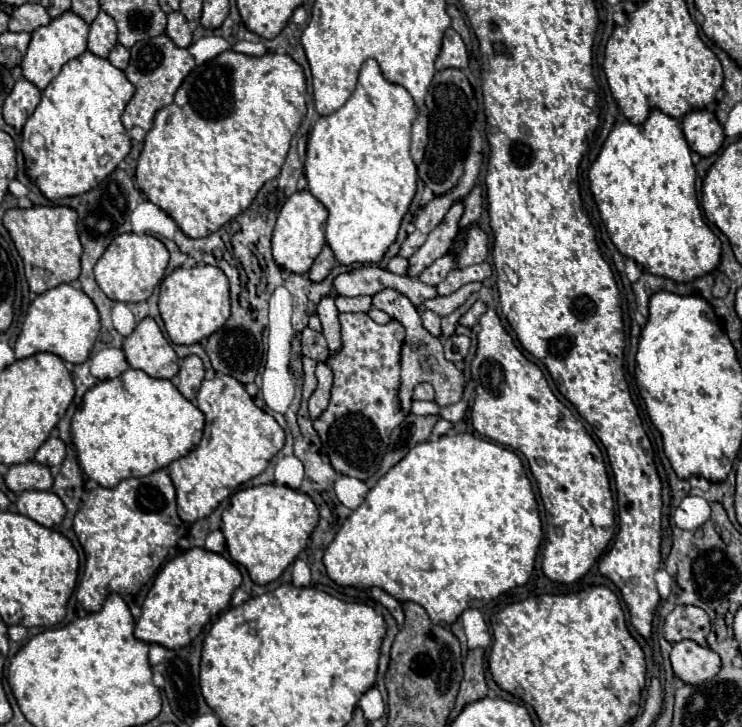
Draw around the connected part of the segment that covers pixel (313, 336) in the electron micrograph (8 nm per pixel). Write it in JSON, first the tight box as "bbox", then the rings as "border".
{"bbox":[302,327,328,361],"border":[[[306,327],[302,331],[302,355],[316,359],[316,361],[326,361],[328,359],[328,345],[326,345],[324,335]]]}

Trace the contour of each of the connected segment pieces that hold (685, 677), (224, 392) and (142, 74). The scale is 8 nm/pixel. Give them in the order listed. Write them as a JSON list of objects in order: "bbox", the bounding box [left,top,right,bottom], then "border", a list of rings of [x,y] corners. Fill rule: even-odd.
[{"bbox":[670,641,720,685],"border":[[[692,641],[674,643],[670,653],[672,669],[688,685],[698,685],[712,679],[720,671],[720,657],[708,647]]]},{"bbox":[168,375,284,523],"border":[[[218,375],[214,379],[204,379],[198,397],[194,405],[204,413],[206,417],[206,427],[204,427],[204,437],[200,445],[184,455],[182,459],[176,459],[168,465],[168,475],[176,487],[176,499],[178,499],[178,515],[186,523],[194,523],[198,519],[208,517],[224,499],[228,499],[242,483],[254,479],[260,475],[270,459],[282,449],[284,445],[284,431],[276,423],[272,415],[266,411],[258,409],[254,405],[254,399],[244,391],[244,385],[232,379],[230,375]]]},{"bbox":[122,35,194,131],"border":[[[158,35],[158,37],[146,39],[146,41],[138,41],[130,51],[132,51],[130,65],[126,67],[124,73],[126,73],[128,81],[136,87],[136,93],[124,109],[122,123],[128,131],[132,127],[142,127],[144,131],[150,131],[156,111],[162,109],[164,105],[172,103],[174,93],[178,91],[178,87],[182,85],[186,75],[194,69],[194,57],[186,49],[176,47],[166,35]]]}]

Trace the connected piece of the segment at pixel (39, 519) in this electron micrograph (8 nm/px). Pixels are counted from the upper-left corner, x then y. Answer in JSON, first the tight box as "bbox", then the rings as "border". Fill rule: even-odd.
{"bbox":[16,491,66,529],"border":[[[24,491],[18,495],[16,507],[20,515],[50,529],[58,527],[66,515],[66,507],[52,491]]]}

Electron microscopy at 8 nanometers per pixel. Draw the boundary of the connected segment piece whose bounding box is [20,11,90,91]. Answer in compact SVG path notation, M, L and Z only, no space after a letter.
M66 11L58 19L52 19L50 25L46 25L46 27L38 27L32 33L32 41L30 41L28 51L26 51L26 55L22 59L22 65L20 65L24 79L28 79L40 91L44 91L46 85L60 73L64 63L68 63L70 59L80 57L86 51L88 29L90 27L78 15L74 15L72 11Z

